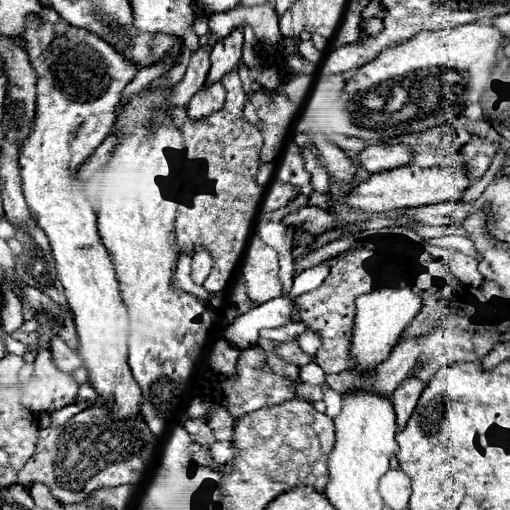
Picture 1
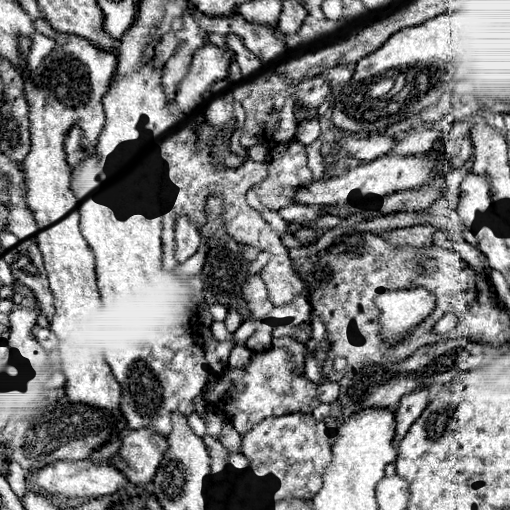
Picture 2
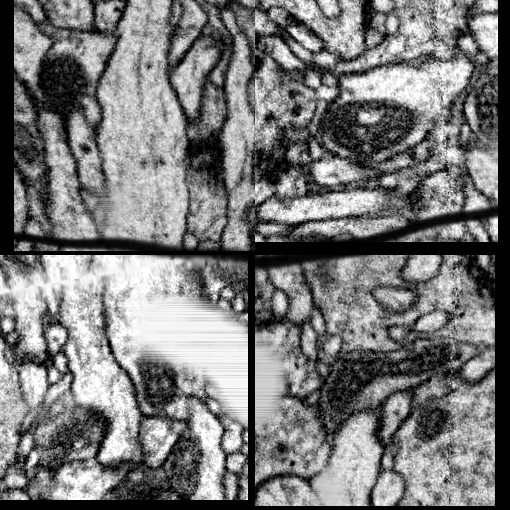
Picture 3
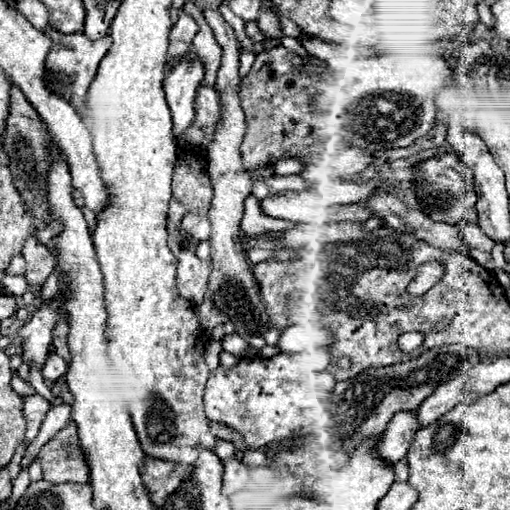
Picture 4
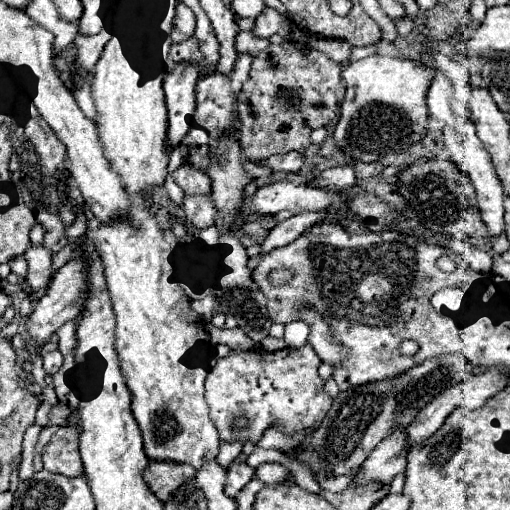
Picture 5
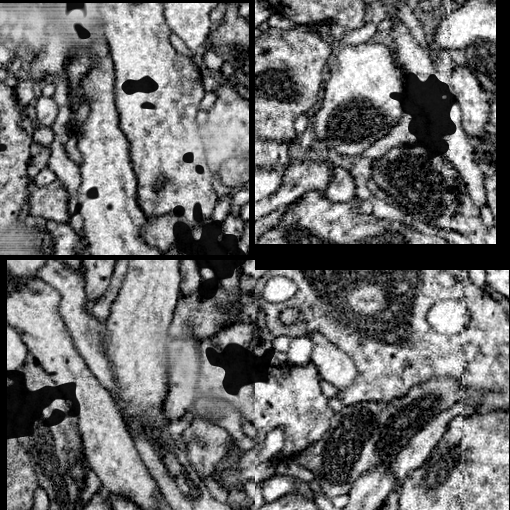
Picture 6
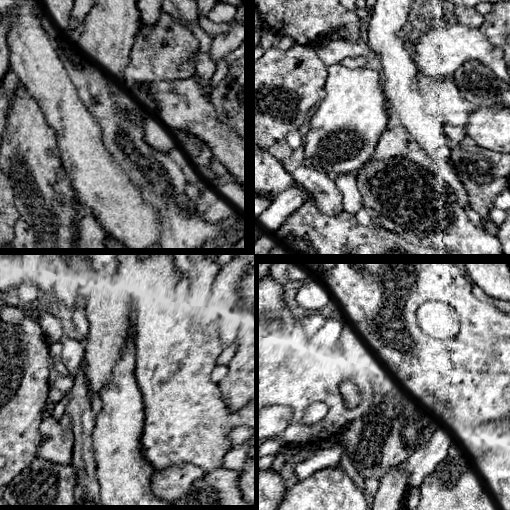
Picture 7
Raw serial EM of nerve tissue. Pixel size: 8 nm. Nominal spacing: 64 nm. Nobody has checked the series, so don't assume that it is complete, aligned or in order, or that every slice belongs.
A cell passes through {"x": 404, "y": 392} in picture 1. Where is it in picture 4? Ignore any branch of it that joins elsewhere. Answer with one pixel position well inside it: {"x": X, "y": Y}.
{"x": 395, "y": 442}

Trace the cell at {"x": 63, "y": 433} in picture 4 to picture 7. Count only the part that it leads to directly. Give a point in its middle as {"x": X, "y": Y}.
{"x": 57, "y": 445}

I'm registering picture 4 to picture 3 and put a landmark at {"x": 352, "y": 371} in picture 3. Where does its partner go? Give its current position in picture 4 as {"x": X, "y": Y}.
{"x": 363, "y": 384}

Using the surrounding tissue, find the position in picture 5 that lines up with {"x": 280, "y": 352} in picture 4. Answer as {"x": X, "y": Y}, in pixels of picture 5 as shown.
{"x": 280, "y": 346}

